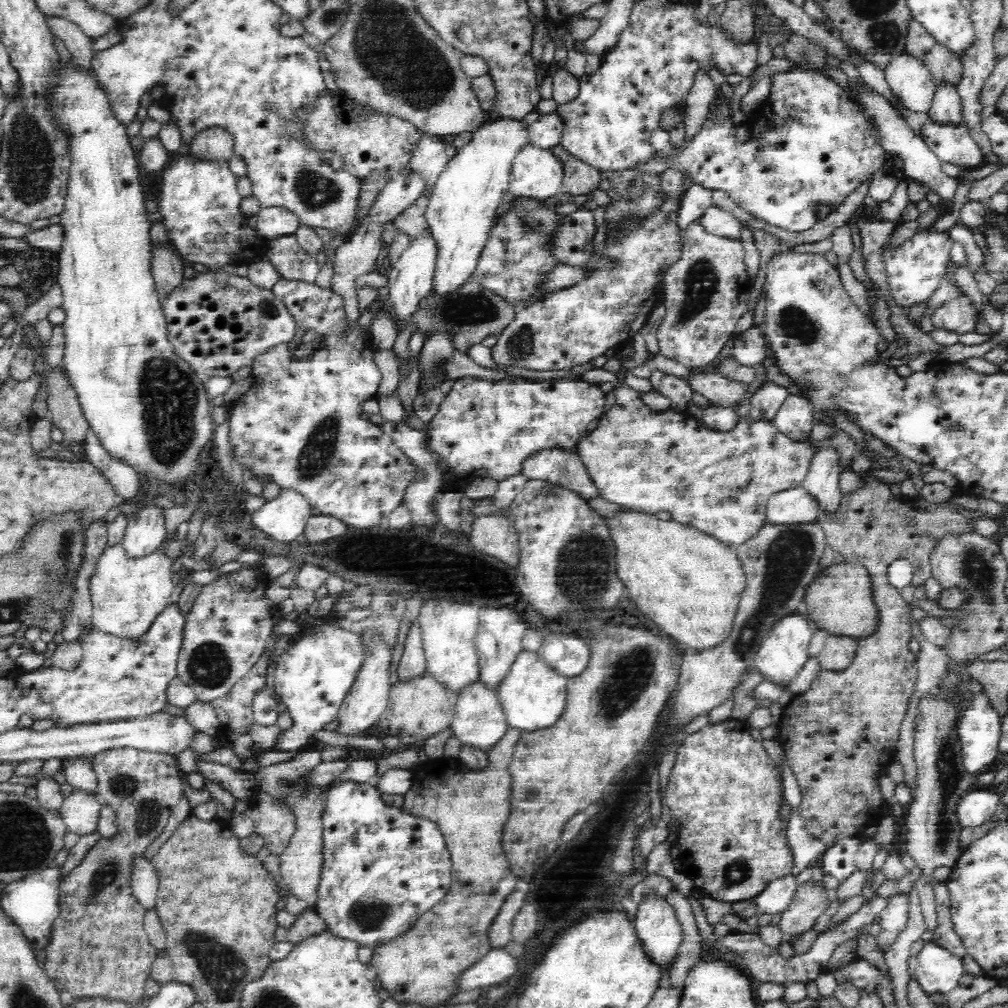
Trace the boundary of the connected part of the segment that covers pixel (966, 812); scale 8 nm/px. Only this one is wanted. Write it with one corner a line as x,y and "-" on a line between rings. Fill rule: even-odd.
978,789
964,794
956,803
956,819
962,829
982,826
996,812
1000,795

